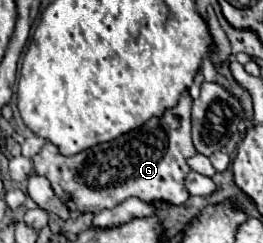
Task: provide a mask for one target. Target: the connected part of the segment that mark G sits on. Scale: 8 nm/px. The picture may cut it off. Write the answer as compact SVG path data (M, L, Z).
M184 93L178 105L162 117L154 117L114 141L94 145L70 157L60 155L52 143L46 143L32 159L34 171L50 181L56 197L60 197L70 211L96 215L102 209L116 207L128 197L138 197L142 201L160 199L180 205L188 199L184 177L190 167L186 165L186 157L196 155L190 137L190 109L192 99Z

